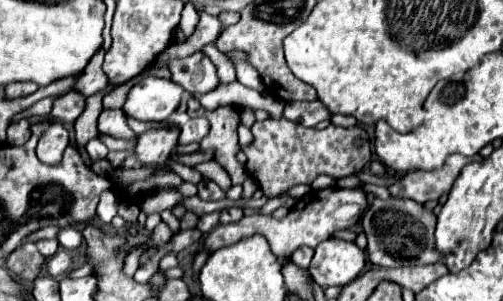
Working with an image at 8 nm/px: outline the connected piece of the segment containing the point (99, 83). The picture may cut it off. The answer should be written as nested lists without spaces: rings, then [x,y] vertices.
[[[104,49],[98,51],[96,59],[92,59],[84,71],[84,75],[78,79],[78,83],[72,87],[72,91],[78,91],[84,97],[94,95],[96,91],[106,89],[108,85],[108,77],[102,71],[102,63],[104,63]]]

